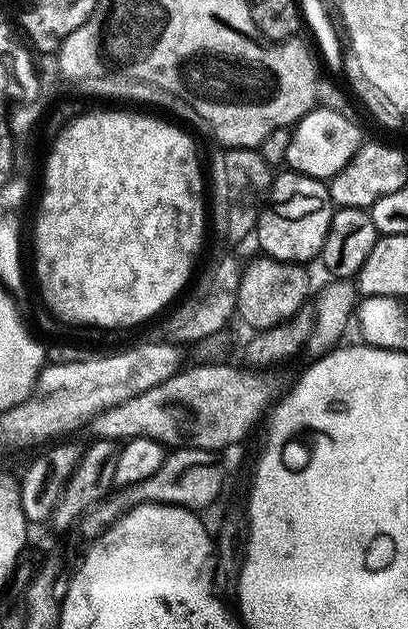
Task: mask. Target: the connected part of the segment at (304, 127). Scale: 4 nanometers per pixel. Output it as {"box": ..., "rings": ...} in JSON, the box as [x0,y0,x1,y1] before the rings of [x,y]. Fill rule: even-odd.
{"box":[285,105,363,181],"rings":[[[317,105],[309,111],[292,128],[285,154],[288,170],[298,171],[312,179],[328,181],[333,178],[355,153],[363,142],[361,131],[352,123],[352,118],[343,113],[335,113],[331,109]]]}

